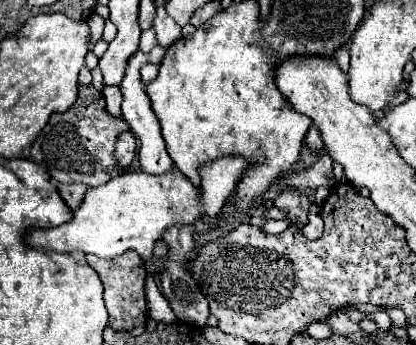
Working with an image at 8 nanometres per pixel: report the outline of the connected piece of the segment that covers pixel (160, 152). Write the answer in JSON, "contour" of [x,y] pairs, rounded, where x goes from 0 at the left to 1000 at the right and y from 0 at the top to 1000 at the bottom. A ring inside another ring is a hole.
{"contour":[[[370,136],[370,148],[361,159],[341,154],[332,142],[332,154],[322,165],[313,165],[313,177],[303,183],[303,212],[298,212],[298,229],[293,241],[284,246],[288,264],[293,264],[293,339],[298,351],[313,362],[313,380],[332,397],[337,409],[337,426],[332,426],[332,467],[337,467],[337,490],[351,496],[351,501],[399,501],[418,472],[413,461],[404,455],[399,443],[399,426],[394,426],[394,403],[389,403],[389,386],[385,386],[385,357],[361,310],[361,287],[351,275],[351,258],[341,246],[341,229],[337,229],[337,200],[356,183],[356,177],[389,177],[394,165],[394,148],[389,136]]]}

